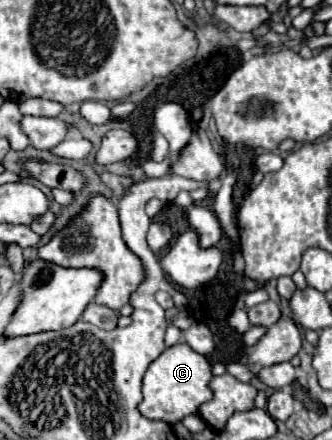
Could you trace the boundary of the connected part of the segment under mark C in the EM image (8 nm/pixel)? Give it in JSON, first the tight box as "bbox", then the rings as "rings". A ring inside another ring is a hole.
{"bbox":[139,342,213,424],"rings":[[[183,342],[165,348],[165,352],[149,364],[143,376],[143,400],[139,404],[139,412],[147,420],[163,420],[167,424],[177,424],[185,416],[195,414],[203,402],[209,402],[213,398],[209,390],[211,378],[211,364],[203,354],[197,354]]]}

